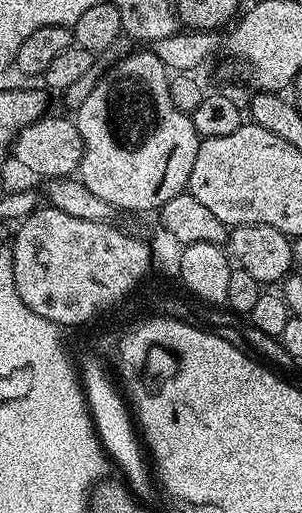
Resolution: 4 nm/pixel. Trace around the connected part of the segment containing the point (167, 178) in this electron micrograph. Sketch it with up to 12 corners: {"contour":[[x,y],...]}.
{"contour":[[154,52],[76,112],[80,177],[115,211],[189,187],[200,137]]}

